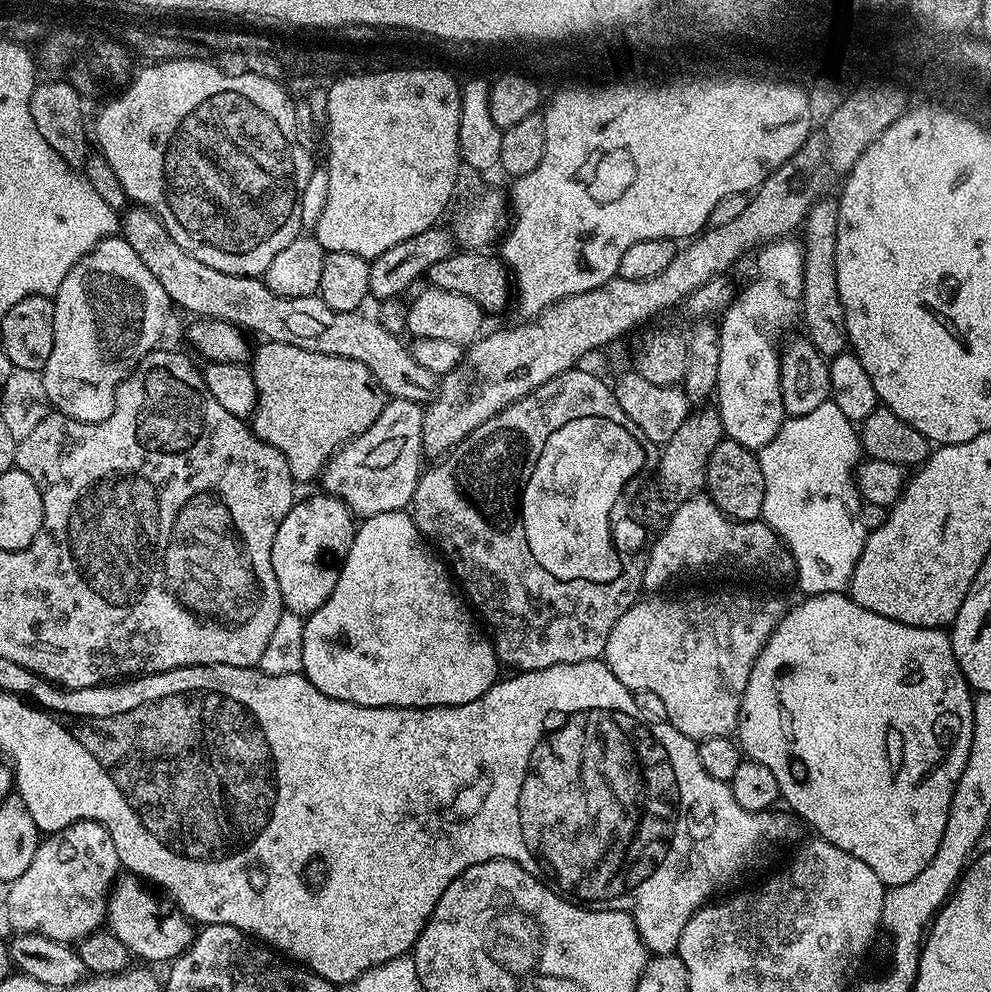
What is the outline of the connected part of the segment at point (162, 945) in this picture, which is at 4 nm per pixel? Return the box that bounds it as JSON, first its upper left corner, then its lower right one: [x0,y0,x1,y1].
[107,874,193,962]

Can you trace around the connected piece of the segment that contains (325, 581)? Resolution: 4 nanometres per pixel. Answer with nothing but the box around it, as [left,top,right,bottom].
[272,495,358,618]

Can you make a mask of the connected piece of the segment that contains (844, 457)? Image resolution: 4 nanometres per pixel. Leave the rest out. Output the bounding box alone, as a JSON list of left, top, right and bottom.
[759,398,866,596]

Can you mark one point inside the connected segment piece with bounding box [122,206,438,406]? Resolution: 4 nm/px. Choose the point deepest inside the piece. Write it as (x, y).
(309, 323)

